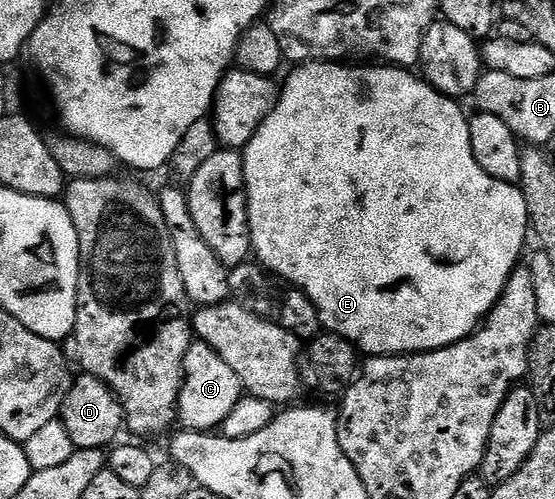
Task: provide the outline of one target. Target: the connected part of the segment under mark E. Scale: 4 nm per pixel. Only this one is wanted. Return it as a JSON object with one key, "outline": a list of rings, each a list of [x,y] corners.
{"outline":[[[306,61],[298,64],[297,69],[289,78],[285,85],[280,86],[279,96],[275,107],[263,119],[263,123],[255,131],[255,135],[250,139],[249,144],[243,150],[245,158],[245,194],[249,204],[249,234],[253,240],[253,253],[256,260],[270,274],[278,273],[281,277],[286,277],[290,286],[299,287],[302,293],[308,295],[311,303],[319,311],[321,324],[330,333],[337,333],[340,337],[345,337],[353,342],[362,354],[375,357],[392,357],[394,355],[404,355],[407,353],[431,353],[434,349],[442,349],[456,341],[462,341],[480,326],[481,322],[488,317],[493,305],[501,298],[501,292],[505,290],[507,279],[514,269],[518,268],[521,257],[521,248],[525,245],[525,236],[530,236],[531,226],[529,224],[529,212],[524,195],[521,194],[517,185],[508,185],[499,179],[491,179],[479,163],[475,163],[475,155],[471,151],[471,135],[469,134],[469,117],[460,109],[458,102],[452,97],[441,94],[437,89],[433,89],[428,82],[422,79],[416,72],[405,67],[394,67],[384,63],[338,63],[335,61]]]}

